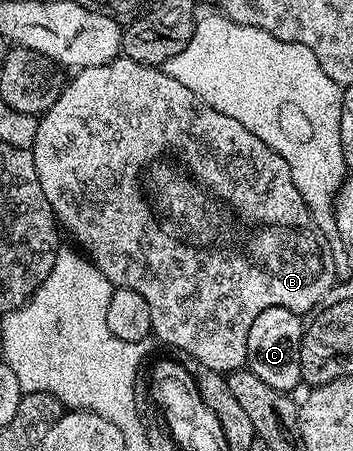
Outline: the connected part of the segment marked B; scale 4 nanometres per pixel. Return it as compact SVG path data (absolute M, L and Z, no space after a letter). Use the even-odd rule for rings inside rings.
M122 54L106 64L80 69L74 76L77 77L64 85L58 100L40 117L31 149L39 182L47 194L47 202L53 207L58 225L82 244L80 247L84 255L113 283L114 289L137 291L147 300L154 337L158 336L177 352L188 352L193 358L199 358L203 366L211 366L211 370L222 374L246 367L249 359L247 336L251 334L251 322L255 322L263 310L279 306L298 314L309 313L335 285L333 257L327 248L325 252L323 237L314 225L307 202L303 202L303 194L295 190L287 162L283 162L283 158L279 158L271 146L255 138L247 126L207 106L207 102L187 90L183 82L175 82L175 78L171 78L160 67L140 64Z

